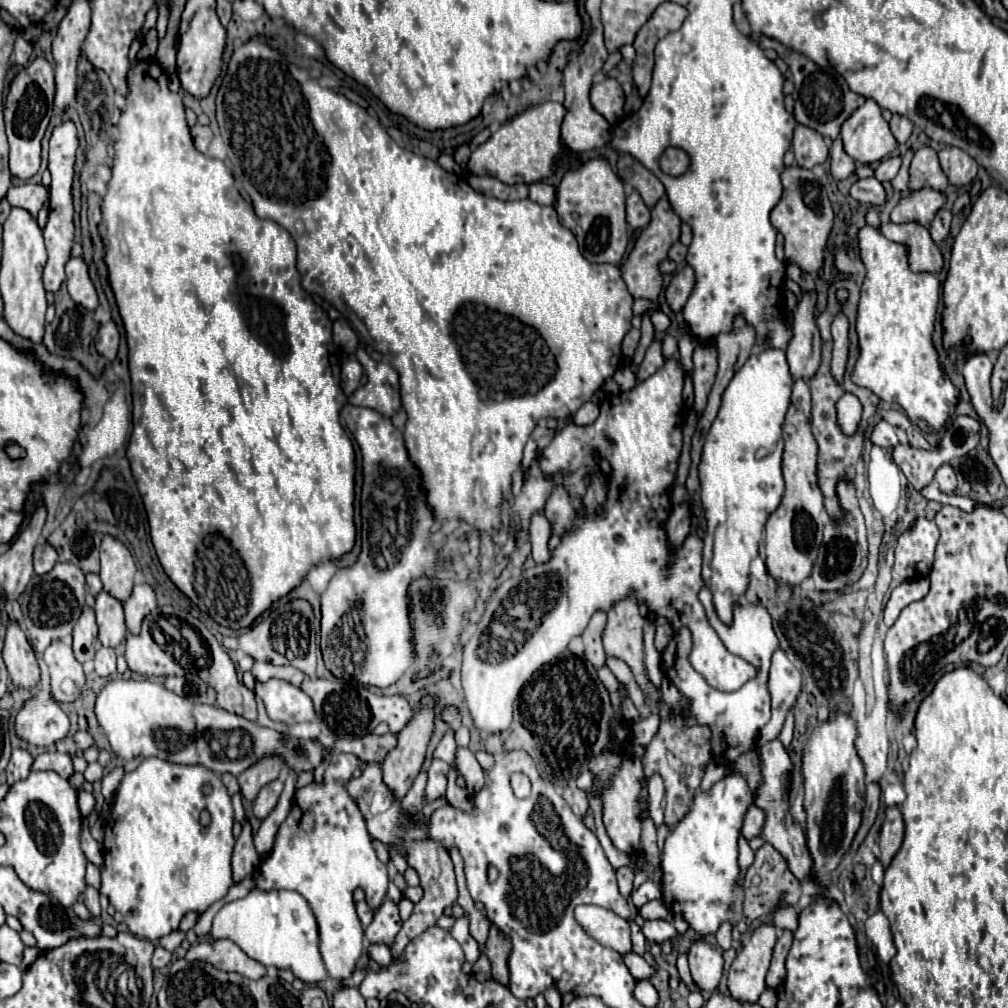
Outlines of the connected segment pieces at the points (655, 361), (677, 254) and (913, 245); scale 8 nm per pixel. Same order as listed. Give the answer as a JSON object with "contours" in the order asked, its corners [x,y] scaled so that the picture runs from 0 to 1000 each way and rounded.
{"contours":[[[[649,337],[643,347],[641,347],[641,353],[633,365],[633,371],[631,371],[631,377],[637,379],[641,377],[643,373],[647,373],[655,363],[659,361],[659,355],[657,355],[657,343],[655,343],[655,337]]],[[[671,240],[667,246],[665,246],[665,252],[663,256],[669,258],[671,262],[677,262],[681,258],[681,252],[683,252],[683,244],[679,244],[677,240]]],[[[881,220],[873,226],[875,232],[887,240],[899,240],[903,248],[903,266],[907,270],[933,270],[935,252],[925,240],[921,228],[913,222],[888,222]]]]}

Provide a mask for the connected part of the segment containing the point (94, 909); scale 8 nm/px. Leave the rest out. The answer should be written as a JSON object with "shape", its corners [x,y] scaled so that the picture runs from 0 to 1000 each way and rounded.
{"shape":[[[85,879],[83,883],[83,897],[89,903],[93,911],[99,911],[99,895],[97,895],[97,883],[93,879]]]}

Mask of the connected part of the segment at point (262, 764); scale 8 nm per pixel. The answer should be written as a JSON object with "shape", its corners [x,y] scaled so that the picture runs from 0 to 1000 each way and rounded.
{"shape":[[[262,750],[262,752],[258,752],[254,758],[244,762],[236,770],[240,790],[246,792],[246,794],[252,794],[256,784],[260,780],[268,778],[270,774],[274,774],[280,768],[282,762],[284,762],[284,756],[282,756],[280,750]]]}

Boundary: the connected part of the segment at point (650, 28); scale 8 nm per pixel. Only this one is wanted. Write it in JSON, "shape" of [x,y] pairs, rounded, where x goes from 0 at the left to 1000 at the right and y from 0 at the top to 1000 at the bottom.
{"shape":[[[659,2],[647,12],[643,22],[631,34],[631,40],[629,40],[631,60],[627,65],[627,75],[629,75],[629,87],[635,97],[641,97],[645,89],[651,42],[659,38],[663,32],[673,30],[679,18],[681,18],[679,6],[673,6],[669,2]]]}

